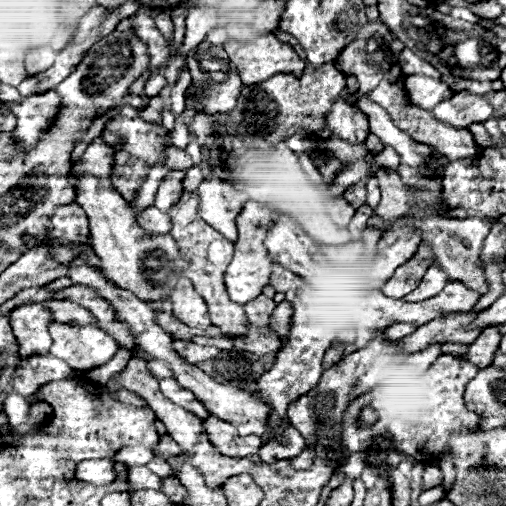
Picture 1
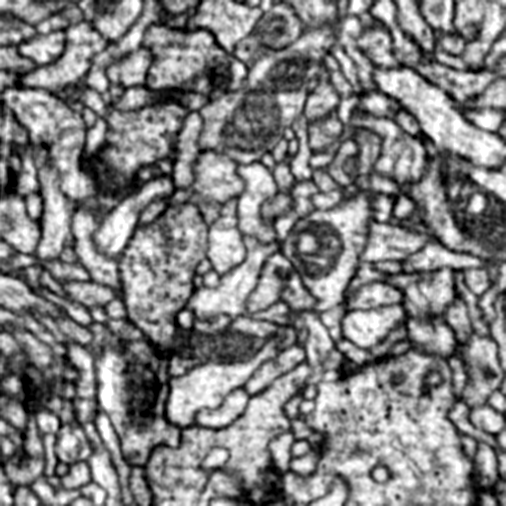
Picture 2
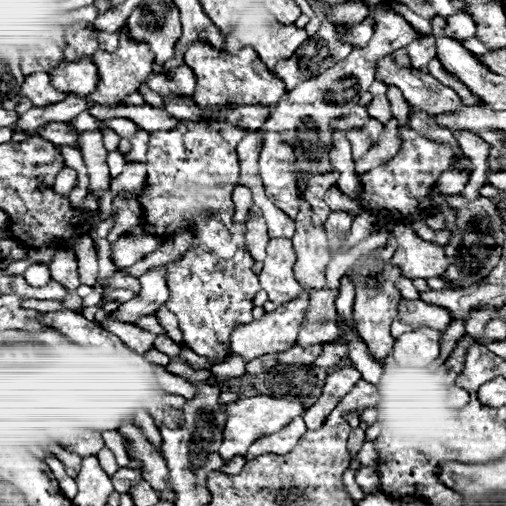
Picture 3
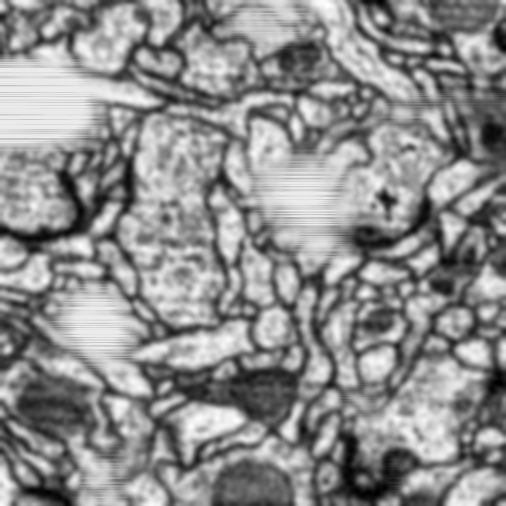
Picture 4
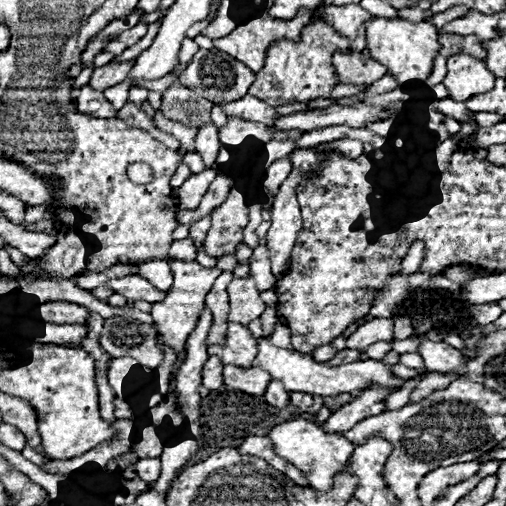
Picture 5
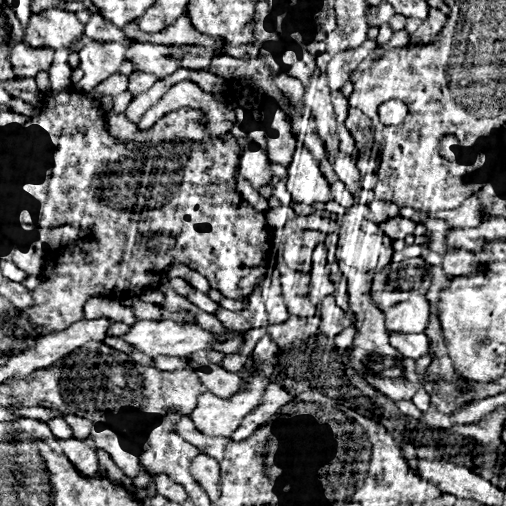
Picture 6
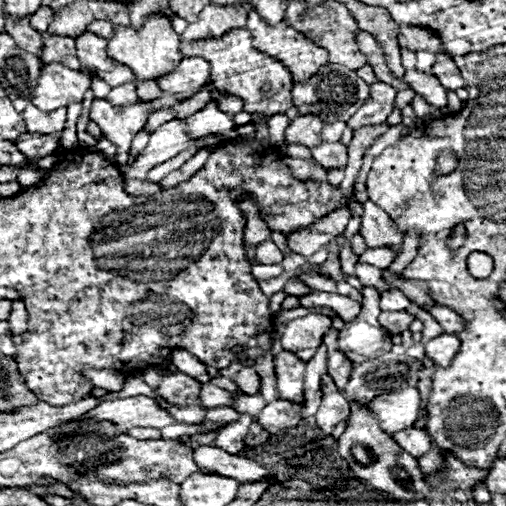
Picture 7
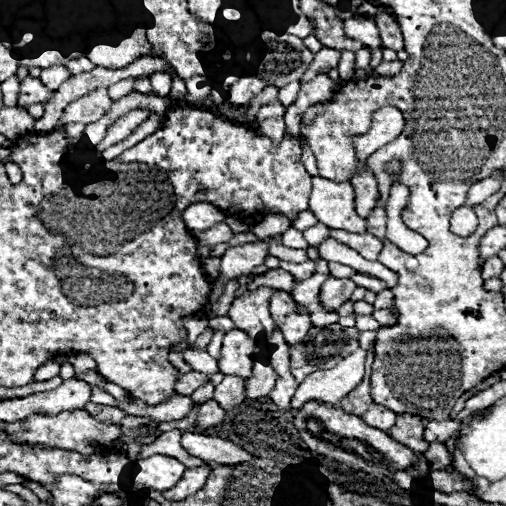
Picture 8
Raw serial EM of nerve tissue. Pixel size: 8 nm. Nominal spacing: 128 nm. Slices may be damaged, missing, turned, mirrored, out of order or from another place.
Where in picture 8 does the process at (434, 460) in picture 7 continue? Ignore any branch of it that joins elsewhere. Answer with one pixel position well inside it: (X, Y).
(409, 430)

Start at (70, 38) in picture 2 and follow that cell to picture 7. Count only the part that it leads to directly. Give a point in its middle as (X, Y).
(151, 52)

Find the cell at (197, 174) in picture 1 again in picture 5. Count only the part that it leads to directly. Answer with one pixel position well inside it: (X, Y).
(175, 317)

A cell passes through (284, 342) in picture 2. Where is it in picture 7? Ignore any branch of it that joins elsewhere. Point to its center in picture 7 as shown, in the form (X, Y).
(335, 408)

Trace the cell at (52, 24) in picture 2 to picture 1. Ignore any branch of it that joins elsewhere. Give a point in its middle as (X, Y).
(407, 60)

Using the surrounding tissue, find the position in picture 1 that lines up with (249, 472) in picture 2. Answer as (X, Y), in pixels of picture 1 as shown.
(206, 500)

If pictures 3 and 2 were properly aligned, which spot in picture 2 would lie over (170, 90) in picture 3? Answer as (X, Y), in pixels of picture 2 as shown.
(124, 59)

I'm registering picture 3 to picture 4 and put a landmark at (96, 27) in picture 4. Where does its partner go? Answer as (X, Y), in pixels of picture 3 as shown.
(105, 38)

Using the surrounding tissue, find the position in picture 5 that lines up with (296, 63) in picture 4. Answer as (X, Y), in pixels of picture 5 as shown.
(218, 76)

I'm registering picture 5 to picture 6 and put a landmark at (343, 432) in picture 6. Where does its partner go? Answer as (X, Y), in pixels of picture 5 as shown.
(209, 492)

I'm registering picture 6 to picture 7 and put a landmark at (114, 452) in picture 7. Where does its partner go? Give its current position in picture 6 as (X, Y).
(122, 384)

